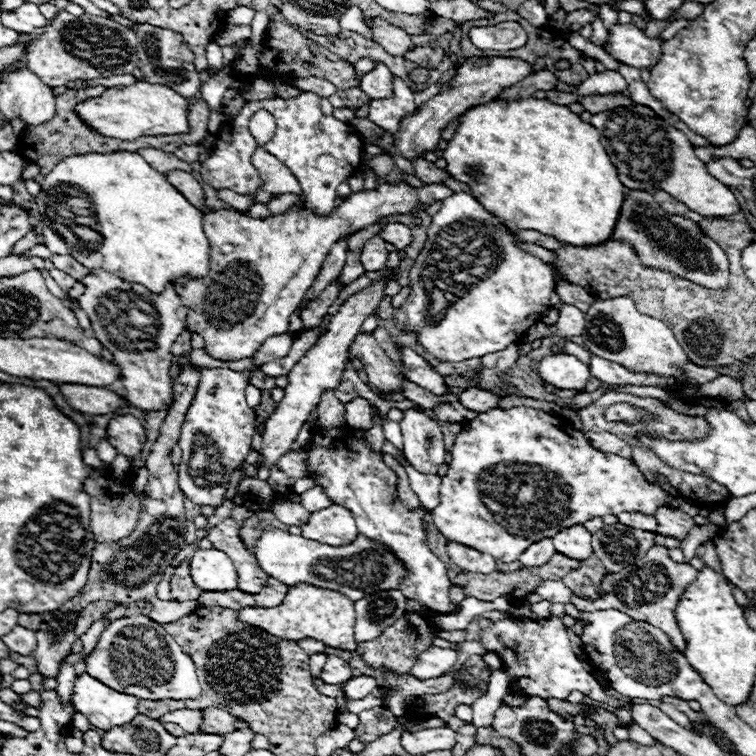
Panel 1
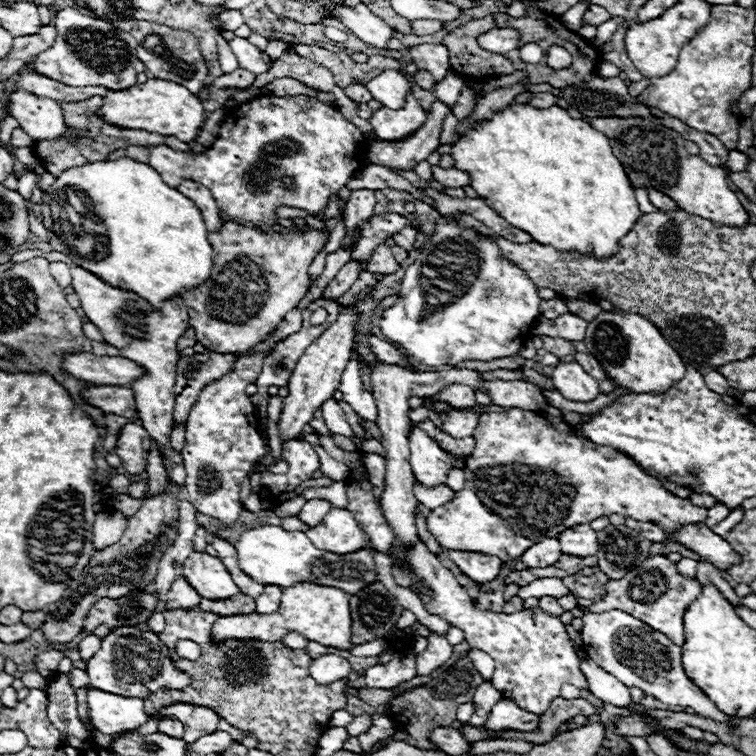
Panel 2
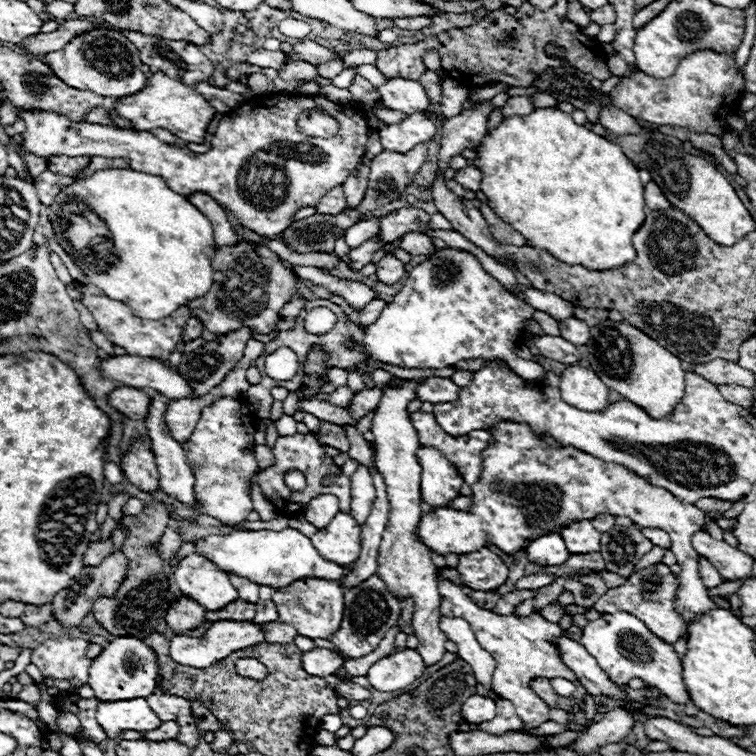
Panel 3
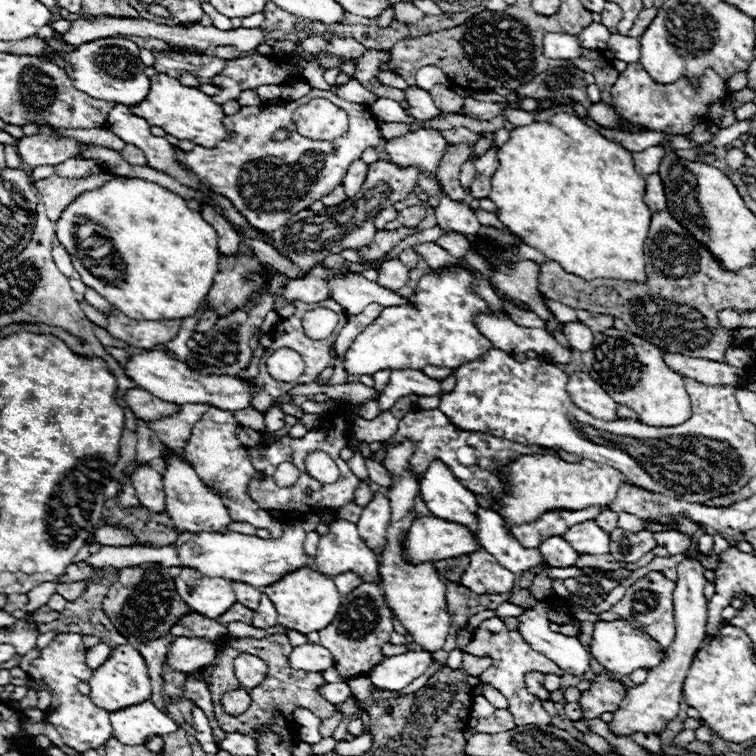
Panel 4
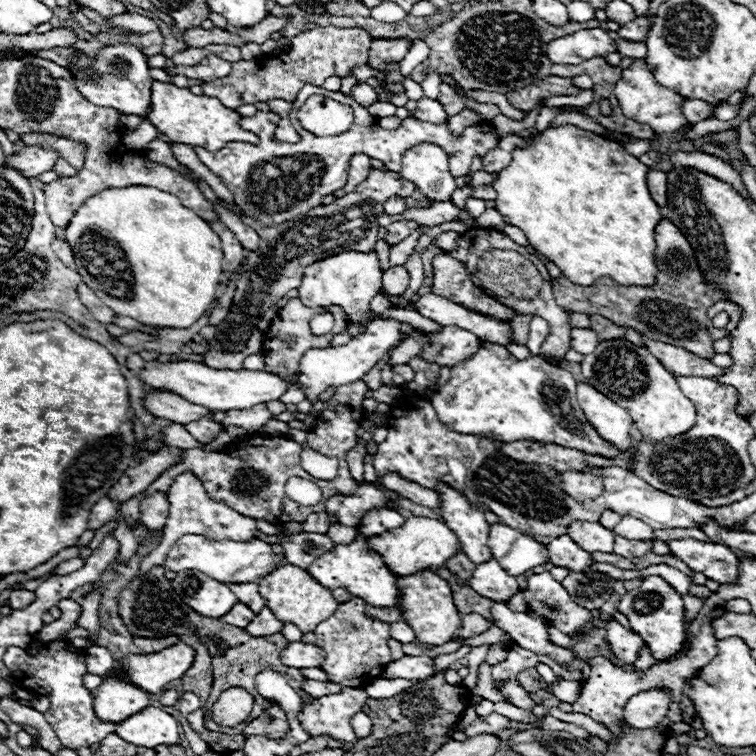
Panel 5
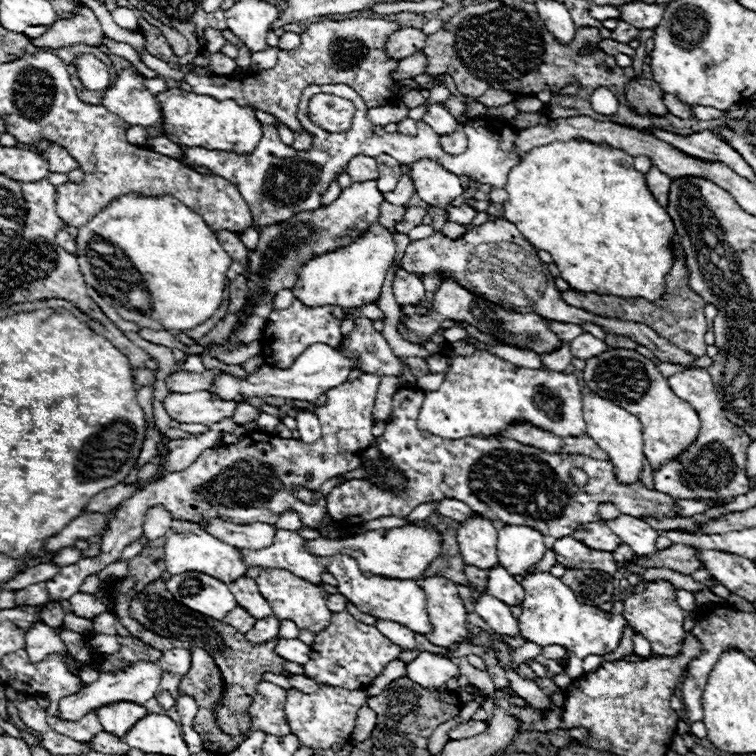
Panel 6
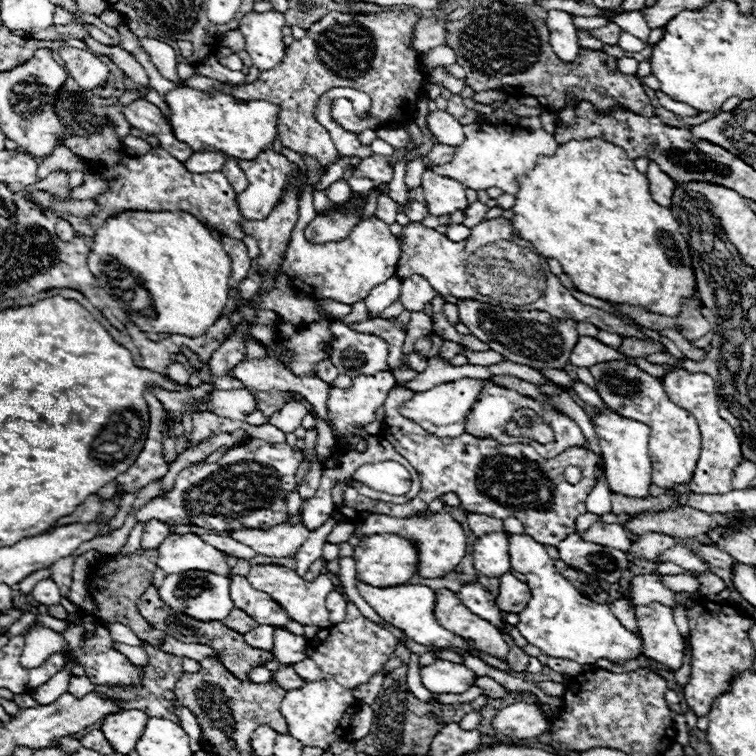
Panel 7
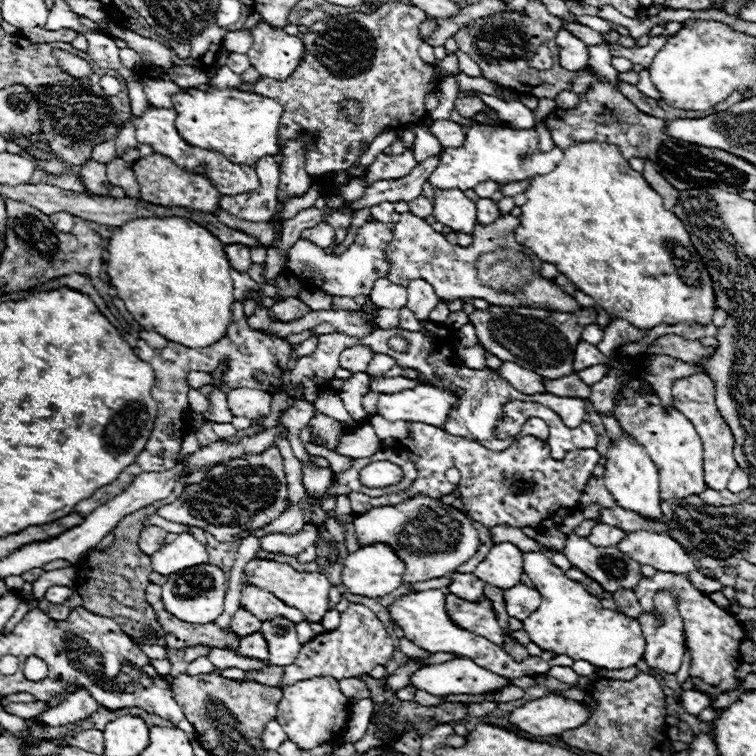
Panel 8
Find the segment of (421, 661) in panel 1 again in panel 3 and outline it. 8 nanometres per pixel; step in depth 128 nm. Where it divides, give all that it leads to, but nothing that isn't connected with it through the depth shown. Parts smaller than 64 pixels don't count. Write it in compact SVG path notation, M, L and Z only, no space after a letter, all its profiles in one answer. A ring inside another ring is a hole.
M414 378L414 380L406 380L402 386L390 386L386 384L382 388L382 398L380 398L380 404L376 406L374 410L374 418L372 418L372 434L376 436L374 438L374 444L376 444L376 466L378 470L382 472L384 476L384 482L386 482L386 488L388 488L388 502L390 502L390 516L388 516L388 524L384 528L384 534L382 534L382 544L380 544L380 556L378 556L378 576L382 576L384 584L394 592L394 596L398 596L400 600L404 600L406 596L412 596L414 598L414 618L412 618L412 628L414 628L414 636L420 640L418 644L418 654L422 656L422 662L426 666L432 666L436 664L446 648L444 648L444 642L446 642L446 636L440 632L438 628L438 620L440 620L440 612L438 612L438 606L440 606L440 592L438 592L438 580L436 580L436 566L432 564L430 560L430 550L418 540L416 536L416 528L420 524L420 518L422 518L422 512L420 512L420 504L422 504L422 494L420 494L420 466L418 466L418 460L416 460L416 450L420 446L418 442L418 436L416 436L416 430L410 422L410 414L406 410L406 406L416 400L416 388L422 384L422 378Z

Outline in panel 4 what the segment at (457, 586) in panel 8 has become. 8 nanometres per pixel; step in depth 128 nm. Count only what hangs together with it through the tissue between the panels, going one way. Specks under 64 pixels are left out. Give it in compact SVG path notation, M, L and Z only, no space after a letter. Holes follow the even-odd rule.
M539 602L526 610L520 616L518 630L538 652L542 652L546 658L554 660L564 672L572 676L586 676L590 672L590 652L586 646L582 646L576 638L564 636L560 632L552 632L548 626L548 604Z

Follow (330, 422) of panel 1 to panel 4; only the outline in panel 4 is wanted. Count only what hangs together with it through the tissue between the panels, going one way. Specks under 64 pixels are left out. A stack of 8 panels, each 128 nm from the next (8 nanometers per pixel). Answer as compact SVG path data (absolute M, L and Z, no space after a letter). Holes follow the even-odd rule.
M368 458L368 460L366 460L366 468L368 468L368 478L370 478L370 482L374 482L374 484L378 484L378 486L384 486L384 488L390 486L390 476L388 476L388 472L386 472L374 458Z

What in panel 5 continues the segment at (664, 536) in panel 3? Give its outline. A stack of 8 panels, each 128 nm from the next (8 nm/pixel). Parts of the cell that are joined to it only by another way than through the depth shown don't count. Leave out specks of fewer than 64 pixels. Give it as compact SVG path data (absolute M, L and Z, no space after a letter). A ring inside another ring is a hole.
M694 539L668 540L670 552L680 558L686 566L702 572L704 576L726 584L738 578L738 558L736 554L724 546Z

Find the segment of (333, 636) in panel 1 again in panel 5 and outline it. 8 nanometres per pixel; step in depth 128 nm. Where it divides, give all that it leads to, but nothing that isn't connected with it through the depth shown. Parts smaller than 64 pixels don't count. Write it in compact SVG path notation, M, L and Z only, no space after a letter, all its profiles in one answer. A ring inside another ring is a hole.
M284 564L284 566L276 568L272 574L264 576L262 582L258 582L258 586L260 586L262 598L266 600L266 606L278 616L278 620L284 624L298 626L304 634L314 632L316 626L320 622L328 620L338 606L336 598L332 596L332 592L328 588L318 584L306 570L292 566L292 564ZM178 642L156 654L126 656L118 664L134 684L146 688L146 692L150 694L156 694L164 684L182 678L184 672L194 664L194 656L194 648Z

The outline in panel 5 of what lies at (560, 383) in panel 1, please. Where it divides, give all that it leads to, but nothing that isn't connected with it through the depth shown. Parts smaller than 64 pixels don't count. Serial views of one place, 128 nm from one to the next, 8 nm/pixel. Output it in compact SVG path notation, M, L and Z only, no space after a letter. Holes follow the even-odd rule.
M578 382L576 386L576 400L590 420L590 424L596 428L596 432L608 440L610 444L616 444L618 448L626 450L630 446L630 414L614 404L610 398L606 398L602 392L598 392L594 386Z

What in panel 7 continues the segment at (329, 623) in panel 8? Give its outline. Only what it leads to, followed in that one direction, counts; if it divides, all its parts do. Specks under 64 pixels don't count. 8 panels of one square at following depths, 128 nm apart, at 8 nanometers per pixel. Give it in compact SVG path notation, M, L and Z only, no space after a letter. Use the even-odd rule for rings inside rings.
M330 592L330 596L326 598L326 608L330 612L330 620L332 624L338 624L344 620L344 614L346 614L346 598L338 592Z

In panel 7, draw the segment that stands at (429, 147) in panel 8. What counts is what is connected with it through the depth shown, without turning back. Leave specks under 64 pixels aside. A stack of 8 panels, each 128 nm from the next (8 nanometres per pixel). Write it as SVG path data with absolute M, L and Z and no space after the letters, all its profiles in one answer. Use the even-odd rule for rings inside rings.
M420 158L414 160L414 162L410 162L410 164L406 166L404 182L406 182L408 190L414 190L414 188L420 186L420 182L422 182L422 172L424 172L424 164L420 162Z

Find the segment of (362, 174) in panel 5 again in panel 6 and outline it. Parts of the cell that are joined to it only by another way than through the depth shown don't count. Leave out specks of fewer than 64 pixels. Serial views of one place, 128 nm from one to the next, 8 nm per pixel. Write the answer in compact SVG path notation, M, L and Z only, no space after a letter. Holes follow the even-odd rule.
M354 156L348 162L346 172L350 174L352 182L366 182L366 180L376 180L378 178L376 160L370 158L370 156Z

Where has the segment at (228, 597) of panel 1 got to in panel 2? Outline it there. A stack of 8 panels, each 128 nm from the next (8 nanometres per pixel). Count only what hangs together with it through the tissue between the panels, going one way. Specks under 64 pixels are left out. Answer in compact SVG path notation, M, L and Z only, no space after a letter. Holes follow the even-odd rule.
M238 594L226 600L200 600L200 610L204 612L214 612L218 616L232 616L232 614L244 614L244 612L254 612L254 598L246 594Z

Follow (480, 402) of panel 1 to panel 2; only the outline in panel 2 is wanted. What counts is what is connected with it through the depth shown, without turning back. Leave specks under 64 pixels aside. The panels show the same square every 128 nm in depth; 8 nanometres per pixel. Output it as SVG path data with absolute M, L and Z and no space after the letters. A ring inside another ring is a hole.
M454 384L450 388L444 388L442 392L436 394L436 400L448 402L454 408L470 408L472 404L476 404L474 390L470 386L464 386L464 384L460 384L460 386Z

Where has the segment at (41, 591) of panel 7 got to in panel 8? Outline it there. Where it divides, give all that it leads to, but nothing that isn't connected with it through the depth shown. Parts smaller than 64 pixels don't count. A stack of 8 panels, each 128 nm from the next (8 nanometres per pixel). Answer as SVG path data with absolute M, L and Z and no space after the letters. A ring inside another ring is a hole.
M52 586L46 590L46 600L52 602L52 604L64 604L68 600L68 596L72 594L72 588L70 586Z

